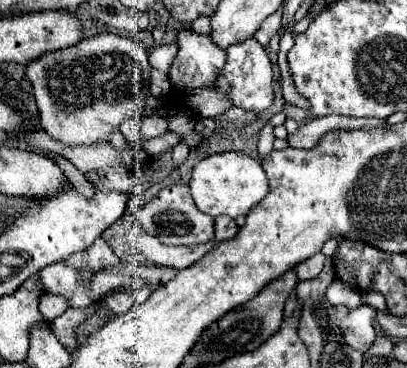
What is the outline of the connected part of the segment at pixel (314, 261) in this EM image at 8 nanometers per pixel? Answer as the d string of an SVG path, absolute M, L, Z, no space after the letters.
M316 253L316 255L312 255L312 259L306 259L304 263L298 263L294 267L294 273L298 275L300 281L306 281L306 279L318 277L318 273L322 271L322 267L324 267L324 255Z

